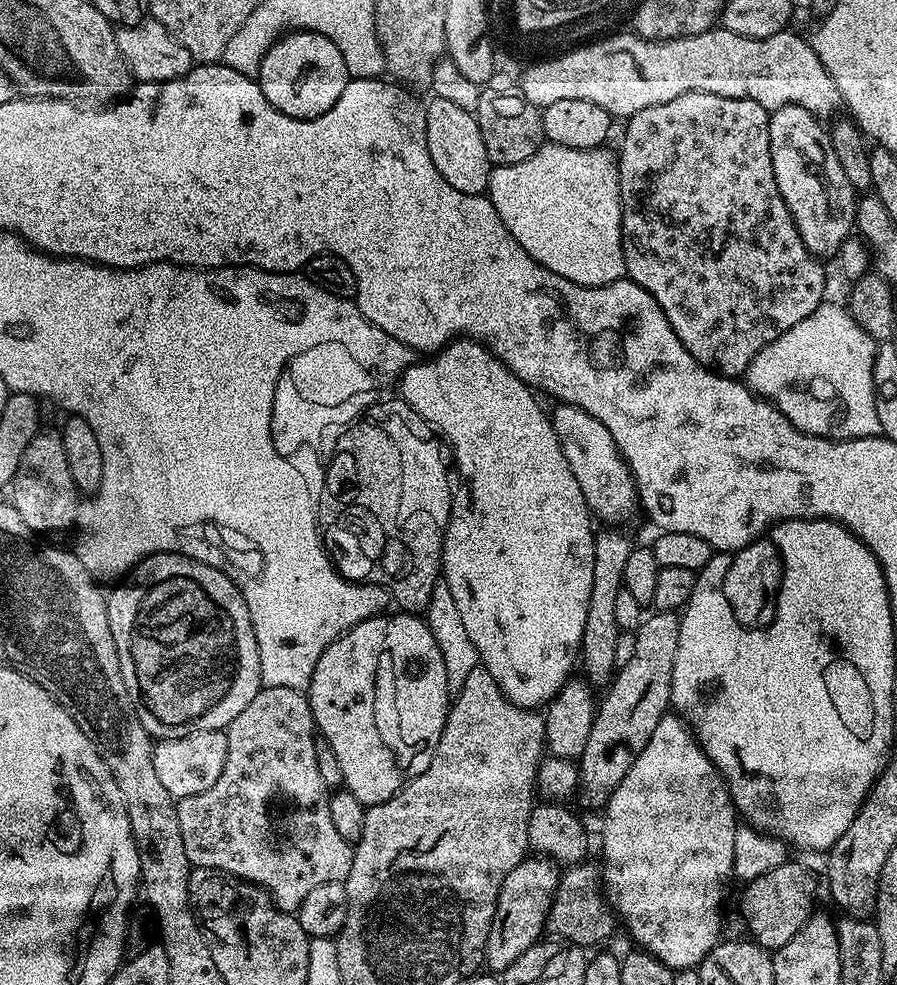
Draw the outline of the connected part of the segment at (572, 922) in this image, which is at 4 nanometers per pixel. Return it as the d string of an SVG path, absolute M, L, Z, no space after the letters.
M589 862L573 864L563 869L561 878L556 884L556 893L552 899L552 907L548 909L547 931L553 937L570 944L589 946L588 944L600 944L603 940L608 940L612 936L612 931L618 928L618 920L612 911L611 904L608 903L602 887L602 876L596 868Z

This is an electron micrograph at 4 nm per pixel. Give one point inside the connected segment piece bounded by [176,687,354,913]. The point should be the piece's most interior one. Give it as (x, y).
(267, 820)

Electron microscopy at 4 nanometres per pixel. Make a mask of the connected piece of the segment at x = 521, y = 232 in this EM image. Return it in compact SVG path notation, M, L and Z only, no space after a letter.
M545 142L526 162L493 167L486 193L506 230L514 234L530 258L546 266L546 270L554 270L554 274L562 274L562 278L587 288L606 286L625 275L618 160L606 149L571 148Z

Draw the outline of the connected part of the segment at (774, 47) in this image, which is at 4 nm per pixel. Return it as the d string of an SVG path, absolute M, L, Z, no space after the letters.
M713 26L707 32L699 32L693 36L679 36L673 40L646 40L643 36L637 36L635 31L620 32L617 36L608 34L605 40L585 43L583 46L577 46L572 52L562 60L556 60L555 63L541 64L540 67L532 68L528 72L528 79L520 80L518 91L531 102L535 108L543 110L546 106L550 106L550 102L562 102L562 98L570 98L571 100L585 100L586 102L594 102L594 106L602 106L602 110L606 110L614 118L627 118L638 114L638 110L646 110L646 106L662 106L662 102L671 102L672 99L678 98L678 94L690 94L691 92L705 92L706 94L718 94L722 98L742 98L750 102L758 102L758 106L762 106L768 113L777 112L782 106L802 106L802 110L810 110L817 118L825 118L824 116L835 117L836 111L841 111L842 101L838 86L834 86L834 78L830 78L830 74L826 70L826 66L822 66L822 58L818 58L818 54L814 54L811 43L807 39L804 40L800 36L795 36L792 30L785 30L774 34L770 38L750 38L742 34L734 34L730 30L726 30L723 26Z

